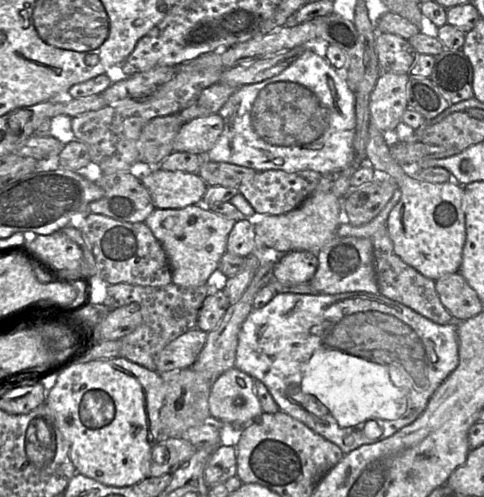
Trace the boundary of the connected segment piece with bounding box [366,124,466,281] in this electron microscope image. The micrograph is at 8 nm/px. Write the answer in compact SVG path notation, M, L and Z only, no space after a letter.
M372 124L369 125L366 153L366 162L378 174L392 178L401 190L401 198L391 210L386 224L395 253L406 264L434 281L458 272L466 241L463 186L453 180L431 183L411 177L392 157L384 133Z

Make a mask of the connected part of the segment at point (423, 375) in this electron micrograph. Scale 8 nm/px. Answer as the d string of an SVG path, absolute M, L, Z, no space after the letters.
M344 292L339 294L295 294L276 293L263 308L253 309L241 326L238 335L235 367L261 381L279 409L299 420L311 430L336 444L344 455L365 444L373 444L392 436L401 428L414 422L425 410L429 399L440 384L459 364L457 324L440 325L415 312L411 308L393 301L382 294L366 292Z

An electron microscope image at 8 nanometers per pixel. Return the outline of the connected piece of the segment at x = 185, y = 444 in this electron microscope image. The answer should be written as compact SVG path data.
M161 438L153 447L149 475L158 477L173 474L185 466L197 448L183 438Z

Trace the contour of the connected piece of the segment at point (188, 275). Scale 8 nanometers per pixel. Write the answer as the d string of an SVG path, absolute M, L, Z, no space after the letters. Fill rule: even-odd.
M203 204L182 209L154 209L144 223L163 246L172 273L172 283L180 287L206 285L227 251L228 236L237 221L217 215Z

